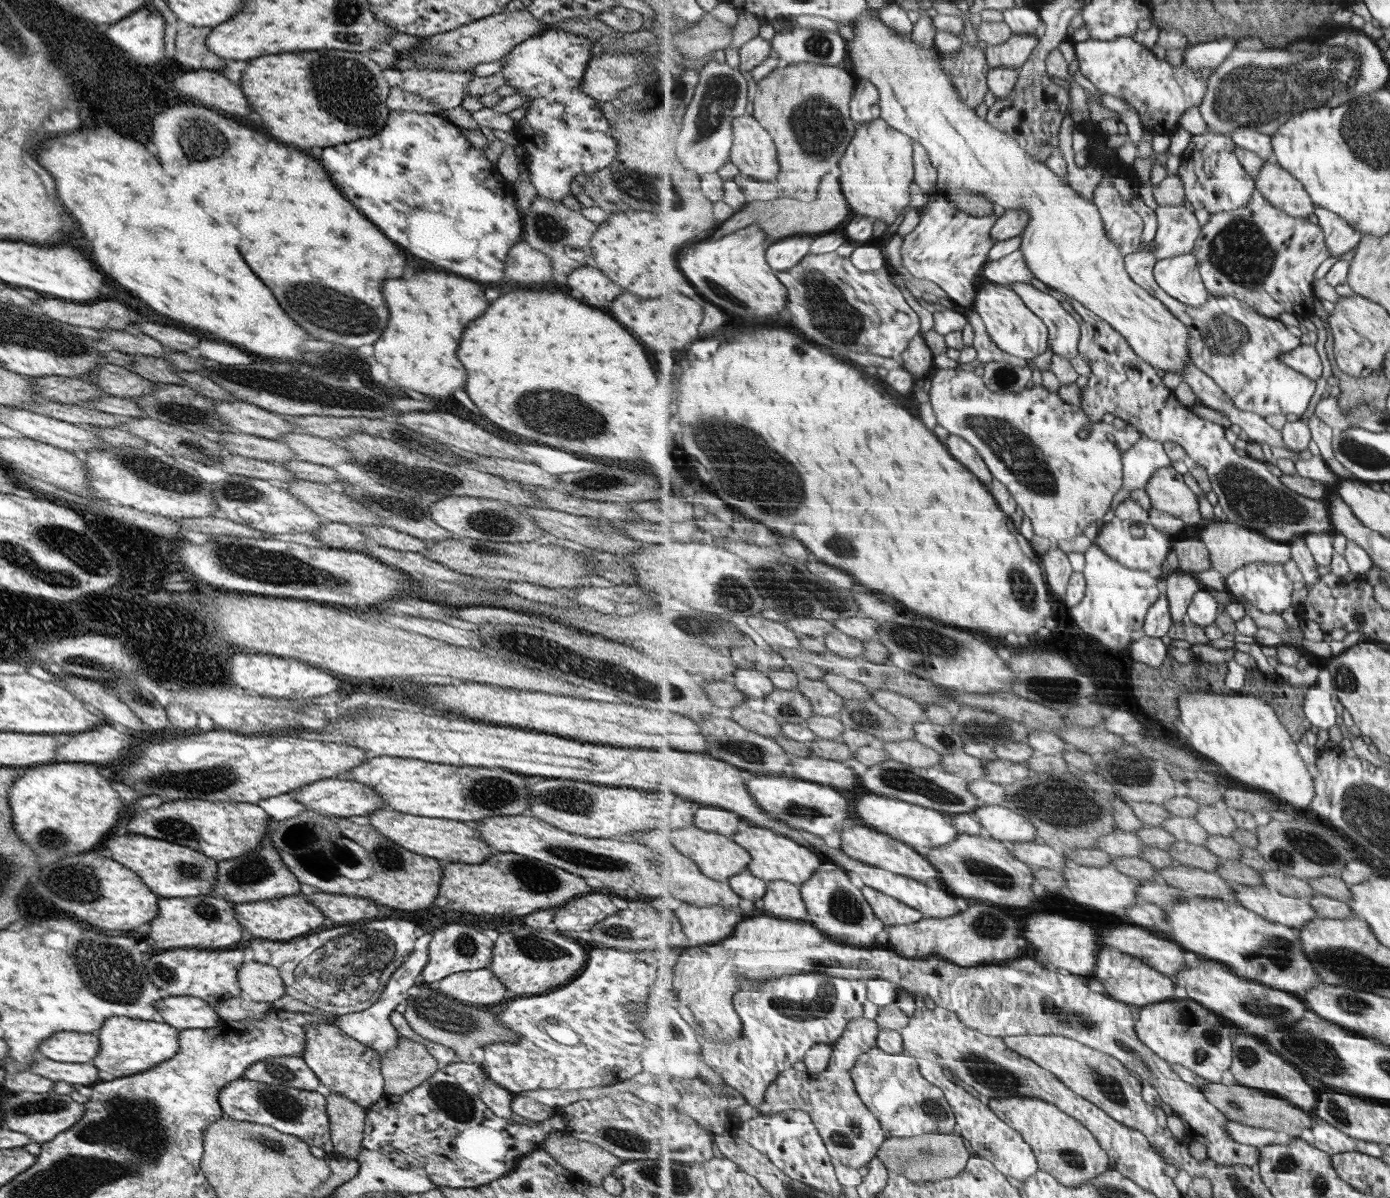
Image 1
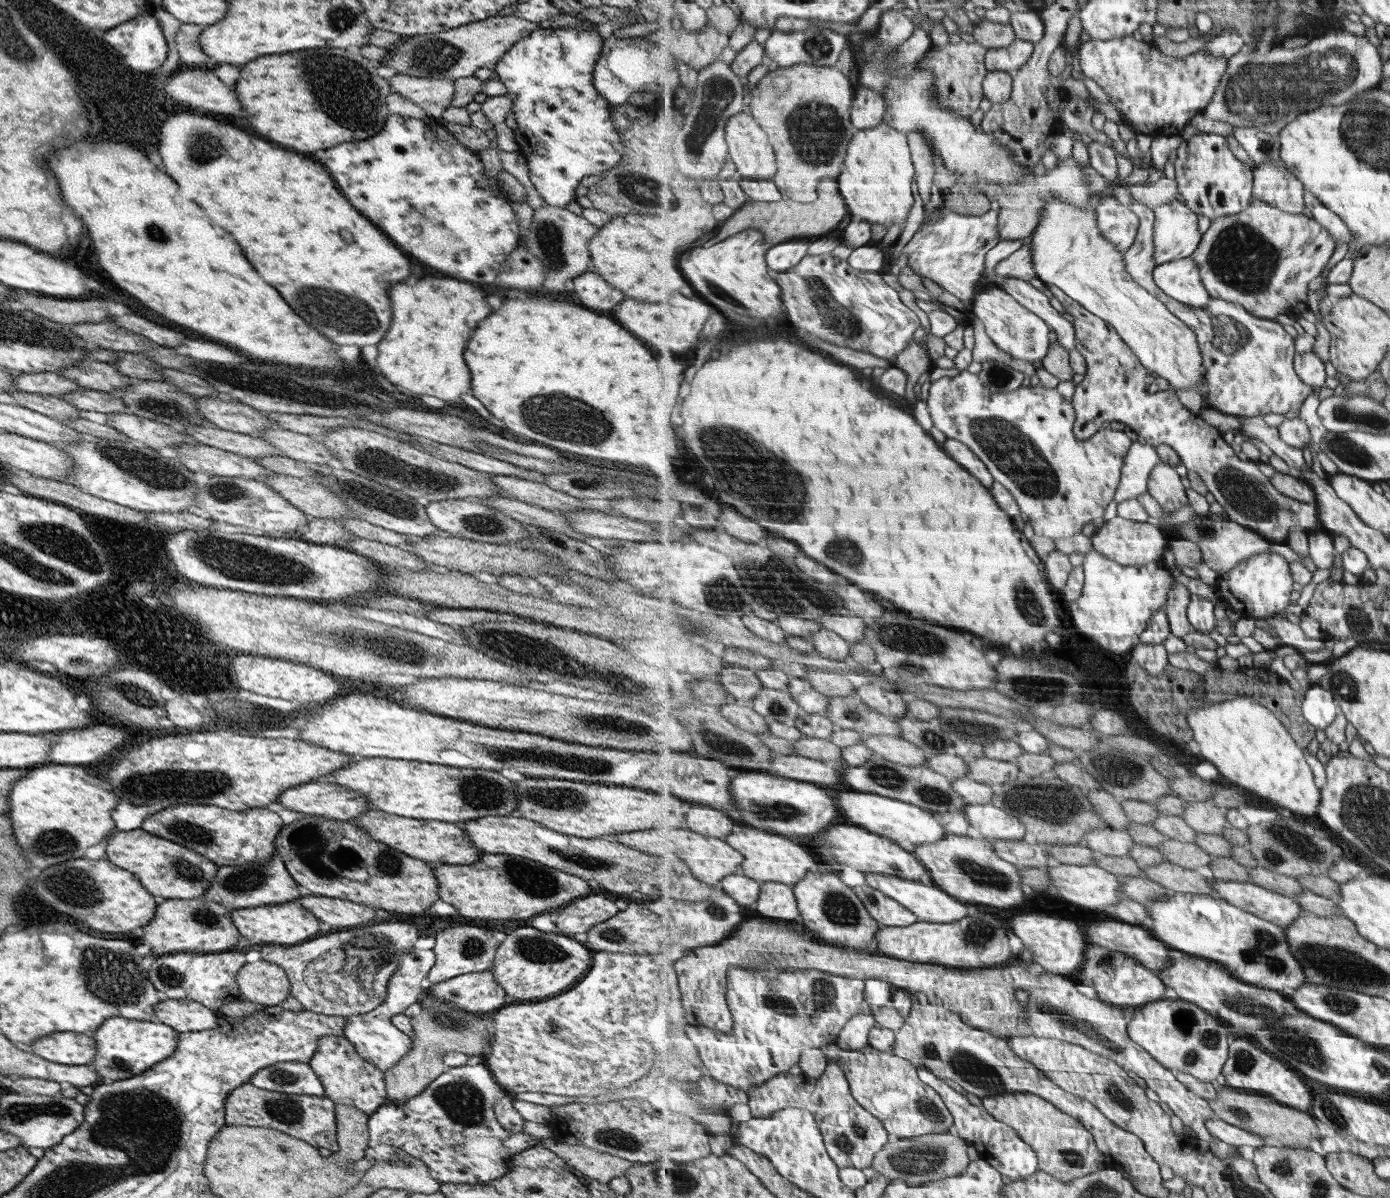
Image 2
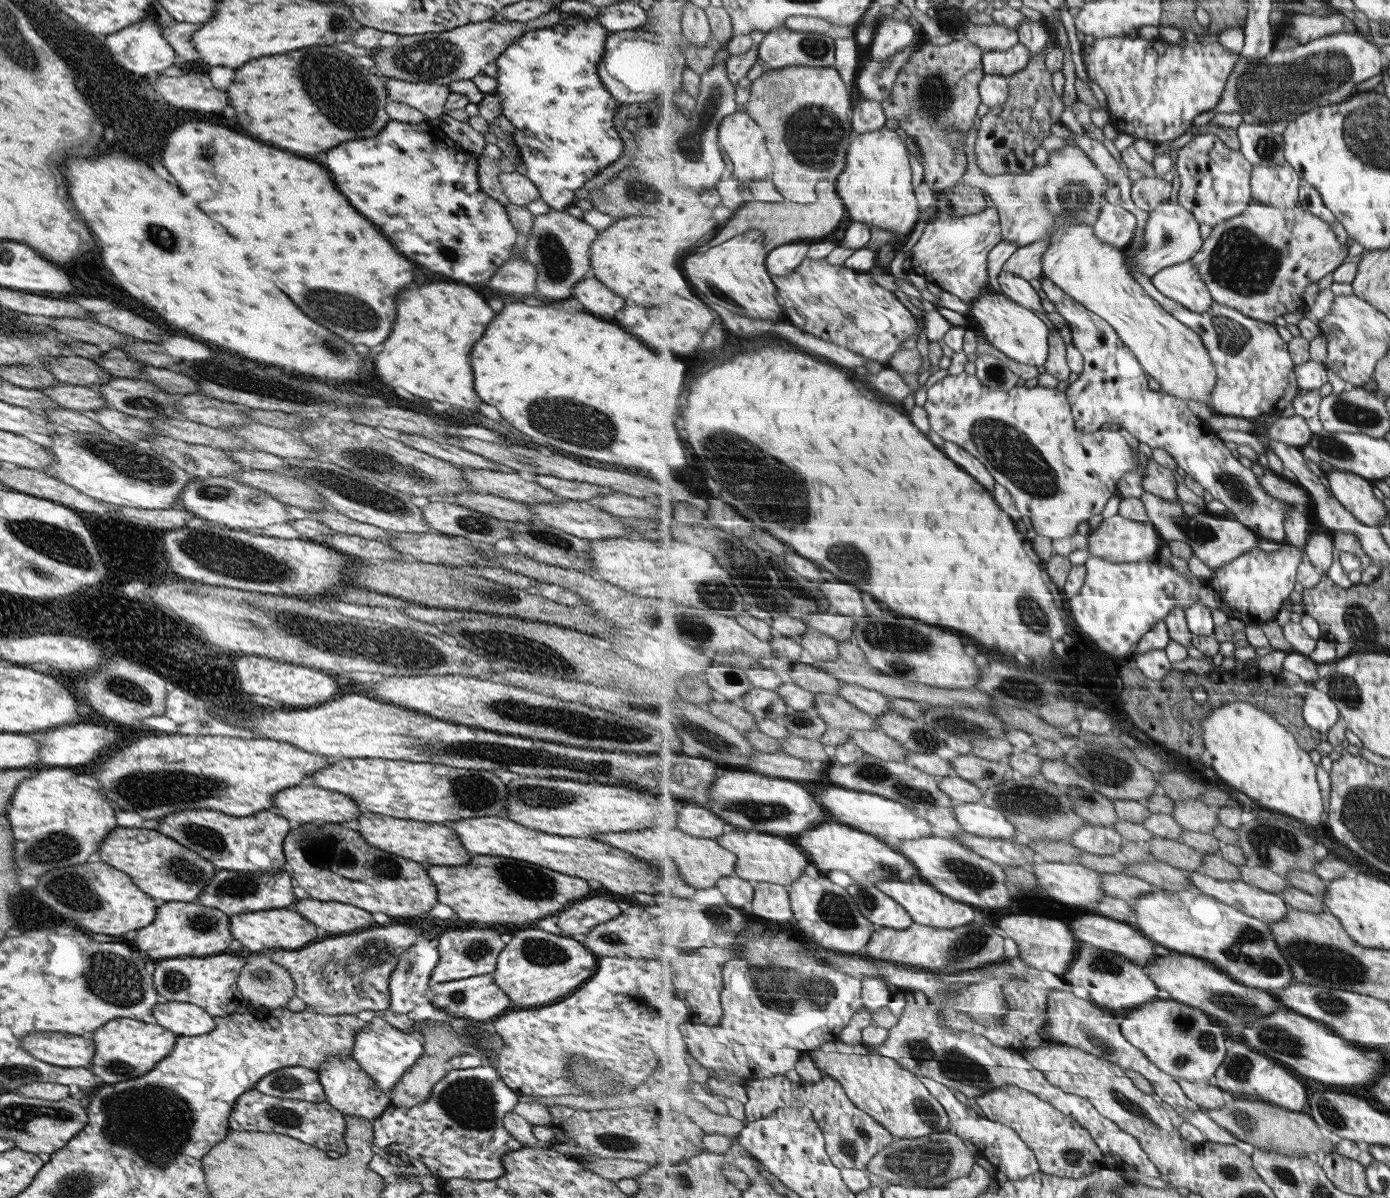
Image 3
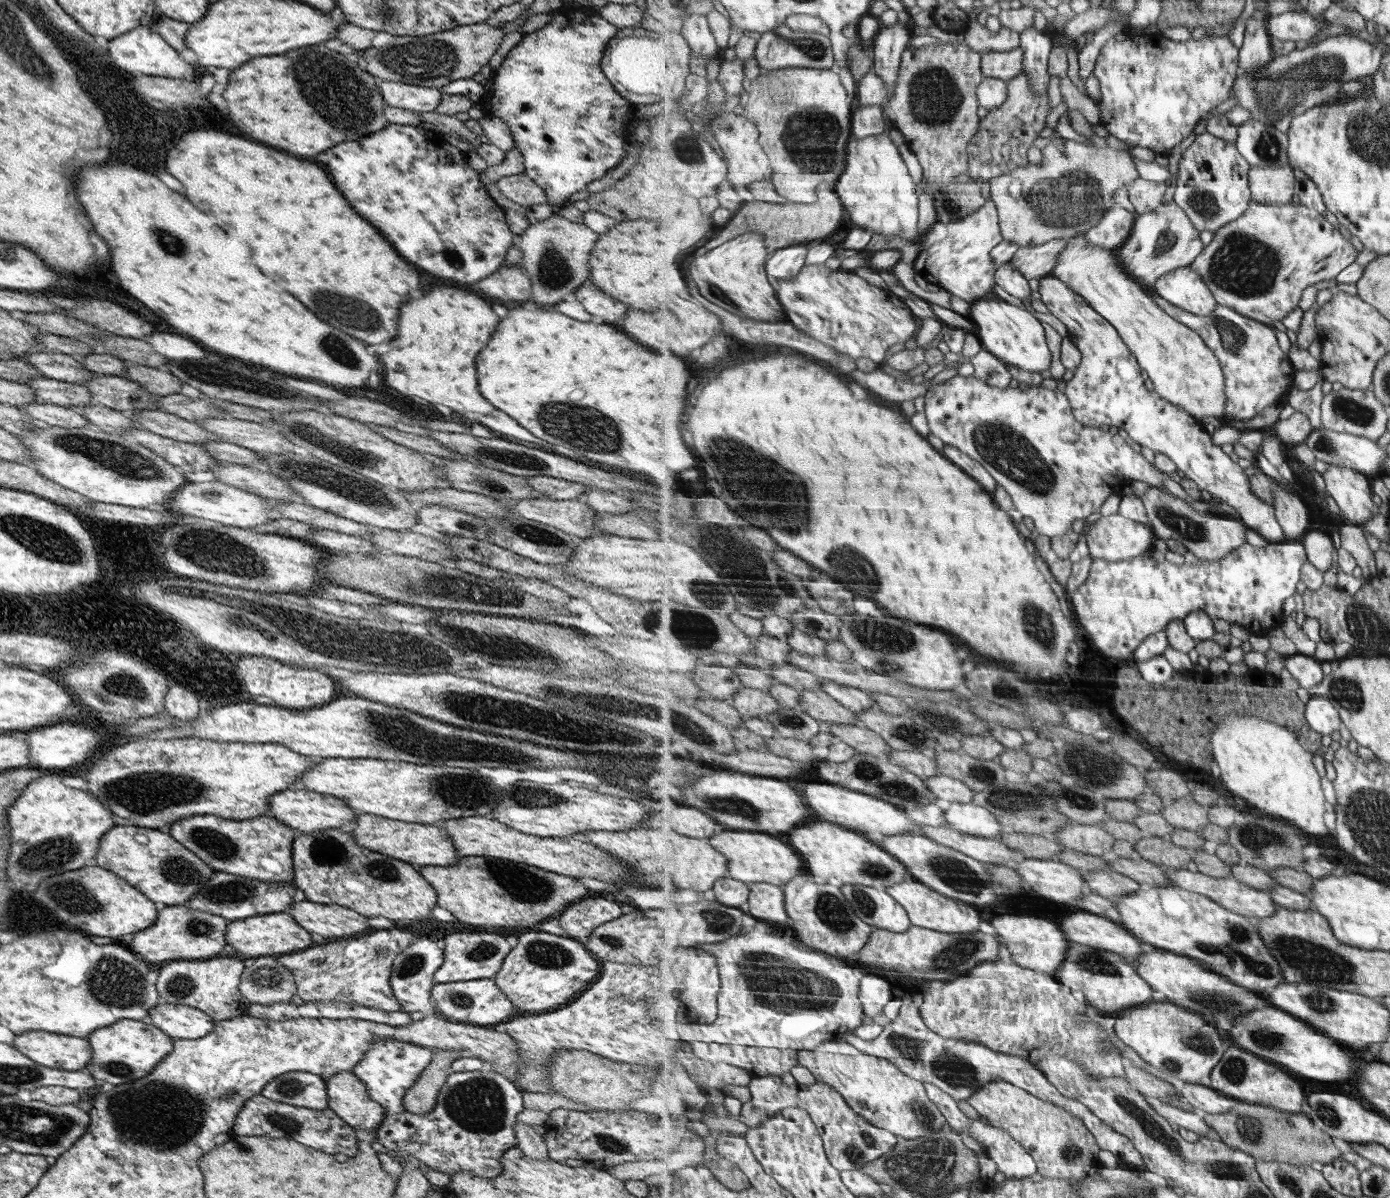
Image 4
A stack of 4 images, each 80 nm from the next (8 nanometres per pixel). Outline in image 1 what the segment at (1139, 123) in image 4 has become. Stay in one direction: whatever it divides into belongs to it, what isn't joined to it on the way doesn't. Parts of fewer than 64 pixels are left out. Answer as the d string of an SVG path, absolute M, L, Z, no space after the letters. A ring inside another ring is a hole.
M1133 37L1115 40L1095 40L1074 43L1075 58L1080 60L1080 72L1100 91L1124 100L1132 106L1143 130L1151 134L1170 136L1179 130L1181 116L1203 102L1209 77L1216 68L1191 71L1184 63L1173 67L1159 60L1151 49L1136 42Z

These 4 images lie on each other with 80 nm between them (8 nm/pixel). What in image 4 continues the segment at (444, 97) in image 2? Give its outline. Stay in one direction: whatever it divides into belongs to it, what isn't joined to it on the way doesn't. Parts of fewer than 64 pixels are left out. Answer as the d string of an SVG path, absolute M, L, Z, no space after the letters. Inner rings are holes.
M377 80L377 83L385 106L402 108L416 113L434 112L441 98L438 88L388 80Z

